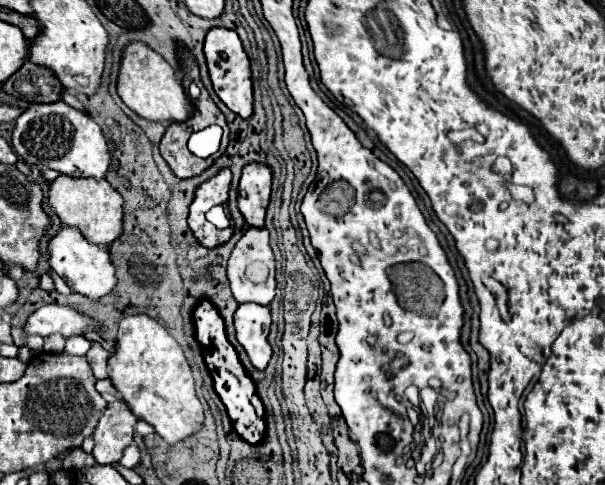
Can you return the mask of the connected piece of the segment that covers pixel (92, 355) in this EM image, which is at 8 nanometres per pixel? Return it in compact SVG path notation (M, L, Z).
M98 342L92 344L92 348L90 348L90 352L86 354L86 358L90 360L90 366L92 366L92 372L94 372L94 378L96 378L96 380L110 378L110 374L108 374L108 366L106 366L110 354L108 354Z

